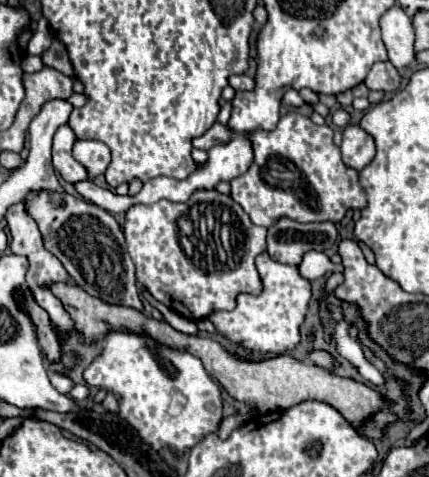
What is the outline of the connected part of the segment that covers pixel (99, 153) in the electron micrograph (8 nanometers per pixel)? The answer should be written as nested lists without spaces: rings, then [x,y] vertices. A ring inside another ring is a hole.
[[[78,140],[74,146],[74,158],[88,170],[88,178],[96,178],[104,174],[110,164],[110,150],[104,142]]]

